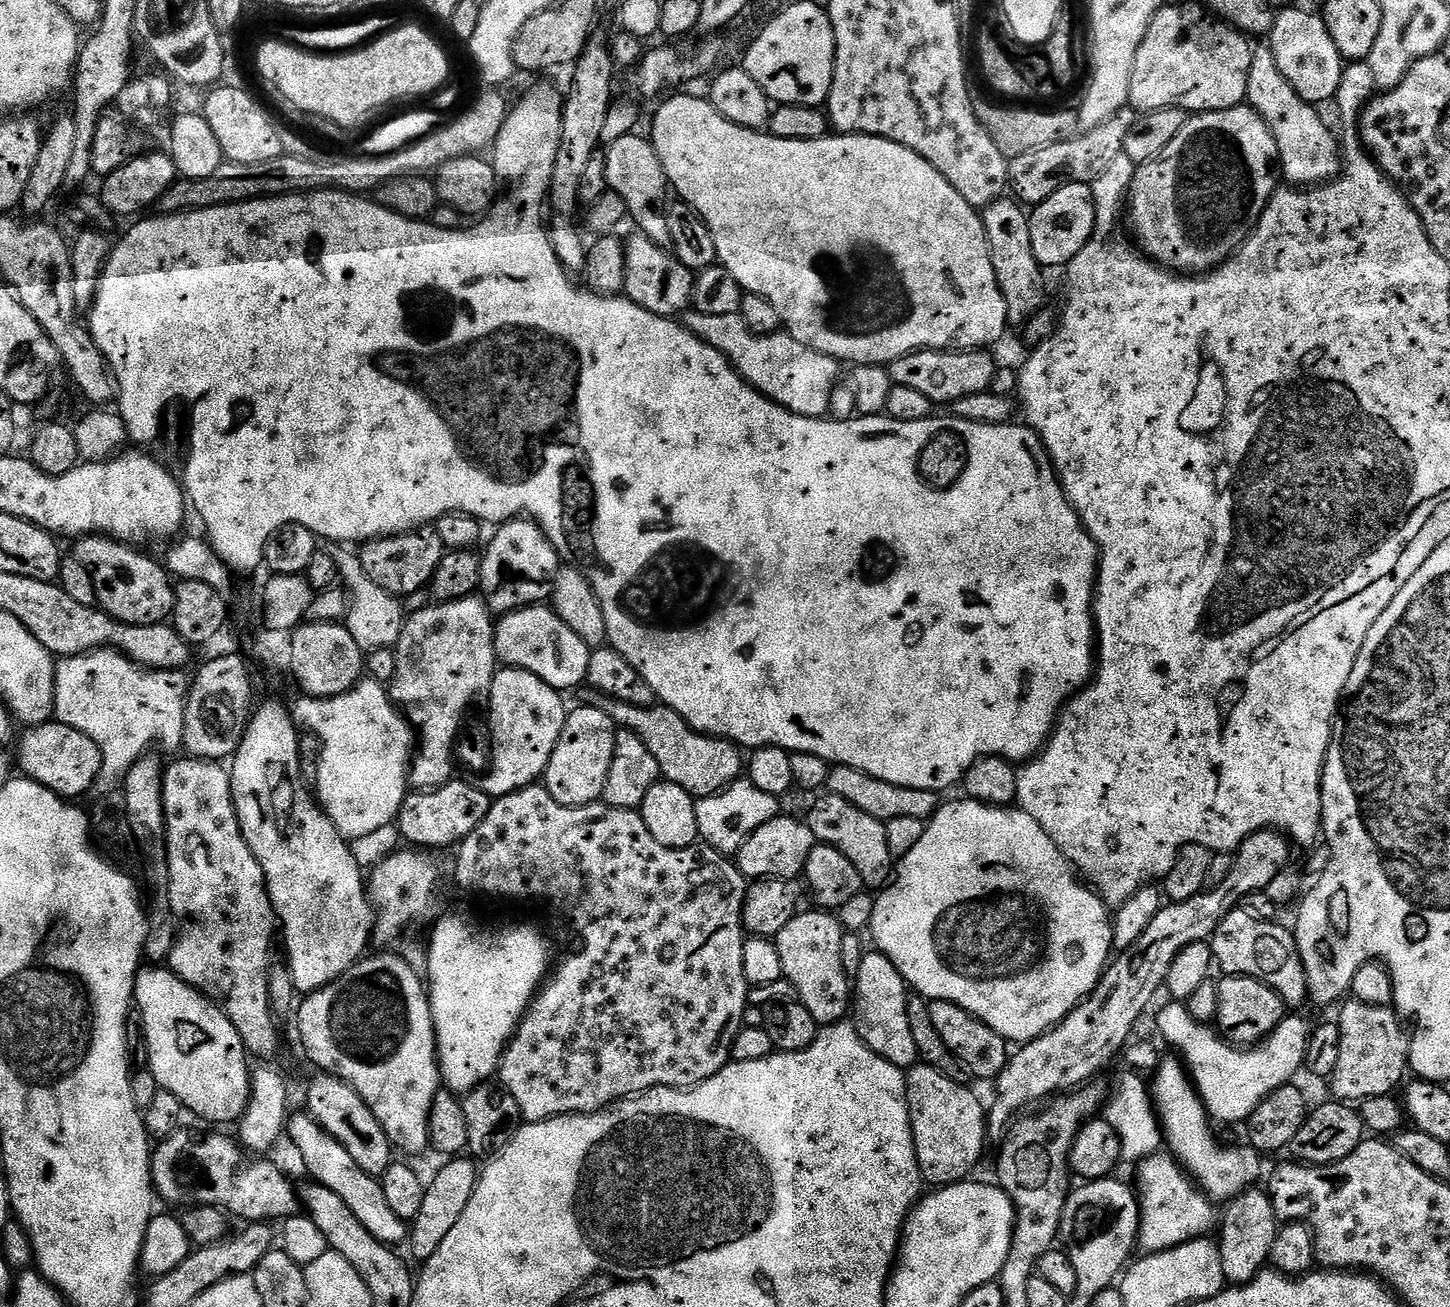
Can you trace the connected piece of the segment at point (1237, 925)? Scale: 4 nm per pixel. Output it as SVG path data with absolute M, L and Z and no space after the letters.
M1246 910L1226 914L1210 941L1212 955L1221 973L1230 976L1249 976L1270 986L1284 999L1289 1009L1300 1008L1309 1003L1308 979L1302 966L1296 937L1280 925L1280 922L1258 921Z

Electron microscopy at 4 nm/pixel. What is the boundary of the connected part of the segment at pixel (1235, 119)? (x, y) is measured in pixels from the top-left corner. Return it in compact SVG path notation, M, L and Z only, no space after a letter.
M1241 106L1239 108L1218 110L1217 112L1202 112L1189 115L1188 120L1182 126L1182 130L1178 130L1178 134L1174 134L1170 146L1166 146L1166 150L1162 150L1162 154L1158 159L1151 160L1149 164L1139 165L1132 179L1130 207L1126 212L1126 220L1128 216L1129 222L1132 223L1132 232L1136 235L1137 241L1135 240L1135 243L1138 245L1139 251L1155 260L1157 264L1177 274L1207 274L1212 269L1225 264L1229 258L1236 255L1236 251L1241 248L1248 235L1256 229L1256 223L1260 221L1266 206L1270 202L1270 198L1276 193L1279 159L1278 142L1274 142L1274 134L1270 130L1270 126L1266 126L1263 118L1250 107Z

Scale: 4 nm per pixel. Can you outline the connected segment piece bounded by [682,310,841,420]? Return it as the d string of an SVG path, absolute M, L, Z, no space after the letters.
M689 310L684 313L682 323L695 336L718 349L749 386L758 389L778 406L806 418L818 420L827 417L831 394L838 387L836 375L841 368L833 356L802 346L798 338L784 330L772 336L756 336L748 330L739 312L703 316L701 312Z

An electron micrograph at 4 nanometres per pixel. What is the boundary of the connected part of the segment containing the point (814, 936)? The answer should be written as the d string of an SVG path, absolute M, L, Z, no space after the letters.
M801 911L793 916L774 939L778 954L782 954L784 979L791 984L795 999L806 1006L810 1014L814 1014L817 1025L838 1024L850 1012L850 977L842 966L842 938L845 931L831 911L811 911Z

